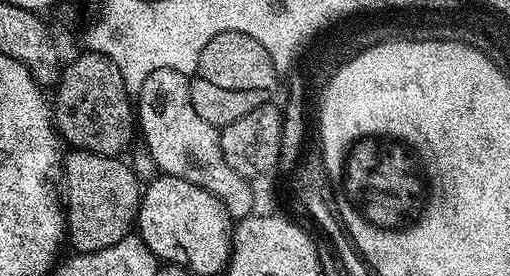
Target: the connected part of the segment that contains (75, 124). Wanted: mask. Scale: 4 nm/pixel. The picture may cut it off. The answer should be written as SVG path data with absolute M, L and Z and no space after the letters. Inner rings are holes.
M81 51L81 56L77 60L67 61L66 67L61 71L60 82L55 85L56 104L54 100L54 123L57 133L62 137L65 145L72 148L81 148L94 154L103 156L121 155L120 151L127 146L134 136L134 100L126 90L126 85L122 82L122 75L118 72L118 67L109 57L104 57L100 53Z

